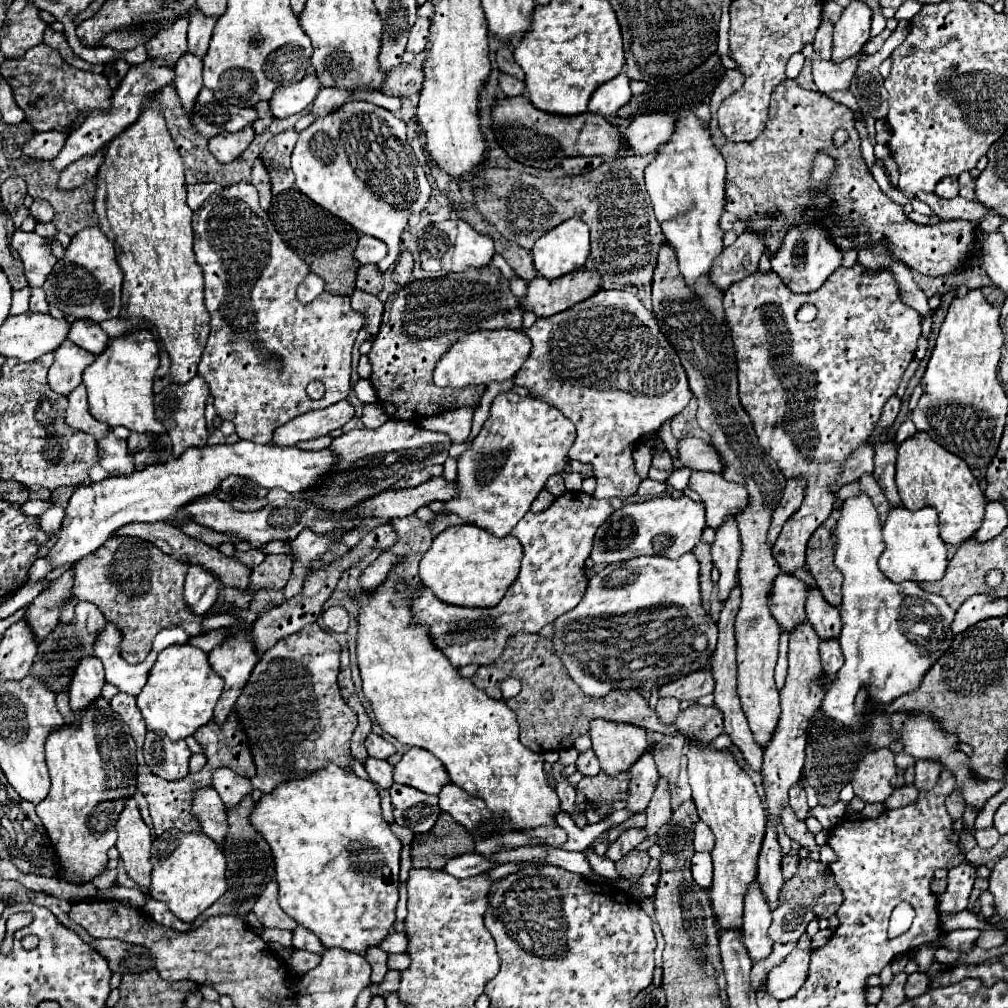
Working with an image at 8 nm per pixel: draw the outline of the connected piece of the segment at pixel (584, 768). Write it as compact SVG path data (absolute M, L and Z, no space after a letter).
M592 750L584 752L578 756L576 760L576 770L582 774L582 776L594 776L600 772L600 764L598 764L598 758Z

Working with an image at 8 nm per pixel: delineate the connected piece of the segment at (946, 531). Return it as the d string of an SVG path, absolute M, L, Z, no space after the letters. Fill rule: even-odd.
M918 432L898 446L896 484L904 508L920 510L932 506L938 510L940 538L946 544L960 546L964 540L970 540L982 526L986 498L978 486L976 476L962 458L944 450L926 432Z

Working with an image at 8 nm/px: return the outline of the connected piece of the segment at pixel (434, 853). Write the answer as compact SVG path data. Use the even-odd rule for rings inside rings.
M442 812L428 834L414 836L412 866L442 870L448 858L474 852L472 834L458 824L450 814Z

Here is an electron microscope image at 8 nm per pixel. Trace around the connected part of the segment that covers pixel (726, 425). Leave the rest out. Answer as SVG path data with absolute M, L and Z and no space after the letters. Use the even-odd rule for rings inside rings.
M662 244L658 252L658 262L652 276L652 306L654 318L658 320L660 332L670 340L678 352L682 366L690 380L690 390L698 398L698 424L712 436L712 446L722 456L726 470L722 472L726 480L742 482L748 488L750 504L738 514L738 528L742 536L742 558L740 558L740 590L742 604L736 616L736 654L738 654L738 695L748 716L754 740L764 748L780 718L780 698L774 684L774 666L778 660L778 638L780 624L774 620L768 604L770 584L778 576L780 568L772 556L772 546L766 542L766 532L770 526L772 510L782 498L782 488L786 478L778 470L776 462L758 444L752 422L738 400L738 380L736 380L736 352L732 344L730 326L724 318L722 306L724 292L714 288L708 276L700 276L694 288L686 286L674 258L674 248ZM702 370L714 370L706 376Z

